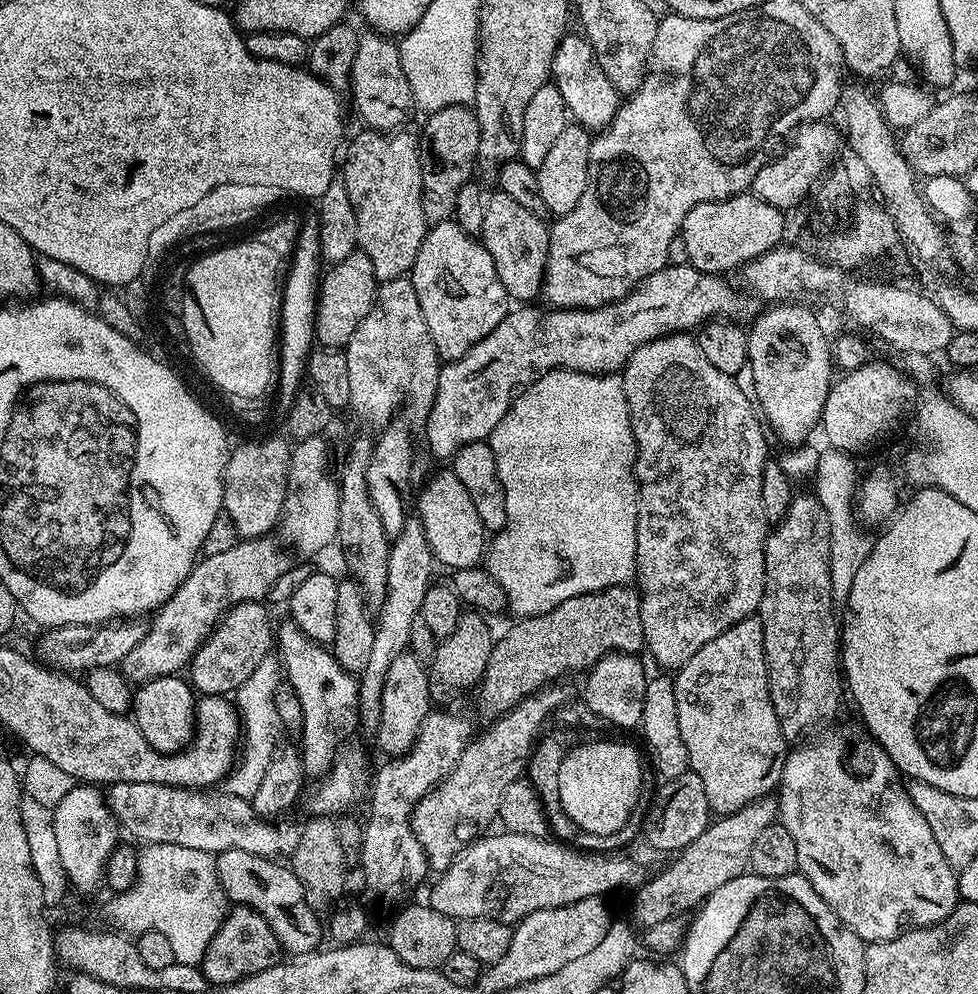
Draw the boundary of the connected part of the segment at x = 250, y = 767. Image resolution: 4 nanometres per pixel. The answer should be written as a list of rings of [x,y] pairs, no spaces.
[[[271,652],[262,659],[260,665],[250,674],[250,678],[245,680],[234,692],[234,703],[241,719],[242,745],[240,748],[240,759],[224,781],[224,790],[234,797],[240,797],[249,802],[252,800],[255,791],[258,790],[259,783],[262,782],[263,775],[266,774],[267,767],[272,761],[273,754],[281,745],[282,740],[280,738],[284,735],[284,729],[278,711],[276,711],[275,694],[282,685],[283,680],[283,666],[278,656]]]

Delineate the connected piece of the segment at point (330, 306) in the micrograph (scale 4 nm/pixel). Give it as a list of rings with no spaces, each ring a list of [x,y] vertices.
[[[354,251],[342,262],[331,265],[319,282],[316,302],[315,343],[321,348],[343,349],[354,338],[354,330],[362,326],[362,318],[370,314],[376,300],[378,281],[370,258],[362,251]]]

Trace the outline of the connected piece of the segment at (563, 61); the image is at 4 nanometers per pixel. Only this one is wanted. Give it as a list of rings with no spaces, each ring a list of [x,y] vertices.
[[[565,34],[554,54],[550,80],[555,84],[558,94],[562,94],[562,102],[566,102],[569,117],[575,123],[589,130],[603,130],[611,124],[614,114],[620,108],[622,96],[610,78],[602,74],[602,66],[598,66],[588,39],[583,34],[572,35]]]

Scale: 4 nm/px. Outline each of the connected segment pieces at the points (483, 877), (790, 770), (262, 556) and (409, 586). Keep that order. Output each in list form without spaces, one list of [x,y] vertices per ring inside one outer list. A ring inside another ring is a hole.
[[[500,830],[497,836],[492,835],[485,834],[479,840],[472,841],[455,856],[451,866],[439,873],[437,880],[440,881],[433,886],[430,897],[431,906],[438,910],[438,914],[446,914],[457,922],[490,918],[515,926],[525,916],[534,914],[534,910],[550,910],[595,896],[604,898],[607,892],[616,892],[619,888],[631,889],[645,875],[638,861],[619,860],[619,855],[610,852],[581,852],[579,848],[561,844],[552,838],[539,840],[507,830]]]
[[[859,723],[856,724],[844,724],[840,729],[837,730],[837,732],[821,731],[819,733],[821,736],[818,737],[817,740],[812,740],[809,742],[809,744],[801,743],[799,746],[796,746],[801,746],[801,748],[796,748],[793,750],[793,752],[791,749],[791,751],[785,755],[784,765],[782,766],[782,774],[780,775],[780,783],[778,785],[778,820],[779,823],[786,826],[786,830],[790,830],[790,835],[792,835],[794,838],[794,846],[798,850],[799,875],[804,876],[806,879],[808,879],[808,881],[810,881],[810,883],[814,886],[814,890],[818,890],[818,894],[821,896],[821,898],[824,899],[824,901],[826,901],[830,907],[832,907],[834,914],[838,914],[838,918],[842,921],[842,923],[846,925],[858,939],[865,942],[893,940],[894,938],[898,938],[902,934],[906,934],[915,928],[929,928],[931,924],[941,924],[941,922],[944,921],[944,919],[946,919],[946,917],[956,909],[958,903],[958,872],[957,869],[954,869],[950,866],[950,862],[946,862],[946,858],[942,854],[942,850],[938,846],[938,842],[934,842],[934,834],[930,834],[930,826],[926,822],[926,818],[922,818],[922,814],[918,810],[918,806],[914,806],[914,802],[908,796],[907,787],[905,787],[903,783],[900,785],[900,780],[902,781],[902,773],[900,769],[897,768],[895,762],[888,757],[883,746],[879,744],[877,740],[873,740]]]
[[[271,535],[244,538],[222,554],[210,554],[197,559],[190,574],[182,582],[182,586],[178,586],[171,600],[158,609],[152,618],[153,621],[151,619],[148,633],[144,635],[142,642],[138,642],[138,646],[134,646],[134,650],[130,650],[130,654],[126,654],[126,658],[120,661],[119,671],[132,682],[143,682],[183,673],[191,664],[204,640],[211,635],[219,621],[232,607],[251,600],[263,601],[274,586],[274,582],[277,582],[283,572],[289,568],[290,559],[272,539]]]
[[[409,518],[404,524],[402,534],[391,541],[386,566],[386,602],[382,602],[374,623],[374,647],[370,650],[370,662],[366,670],[359,673],[359,723],[374,730],[380,725],[382,714],[382,686],[386,686],[386,674],[394,666],[394,658],[409,651],[411,627],[419,617],[422,598],[433,583],[432,566],[434,559],[431,547],[427,544],[426,534],[419,519]]]

